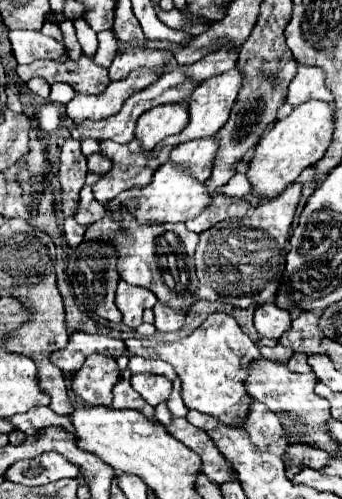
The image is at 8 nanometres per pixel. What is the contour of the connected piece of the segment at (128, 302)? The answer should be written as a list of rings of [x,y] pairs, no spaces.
[[[123,279],[119,281],[115,305],[123,313],[123,323],[129,329],[139,327],[143,311],[147,307],[153,307],[155,303],[157,303],[157,297],[149,289],[143,289],[143,287],[137,287],[137,285],[127,285],[127,281],[123,281]]]

